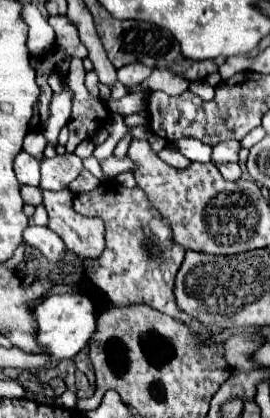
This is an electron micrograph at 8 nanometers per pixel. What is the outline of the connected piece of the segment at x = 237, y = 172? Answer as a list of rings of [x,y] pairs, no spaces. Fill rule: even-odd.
[[[223,163],[223,165],[217,165],[221,175],[227,179],[227,181],[239,181],[241,179],[241,167],[239,163]]]

